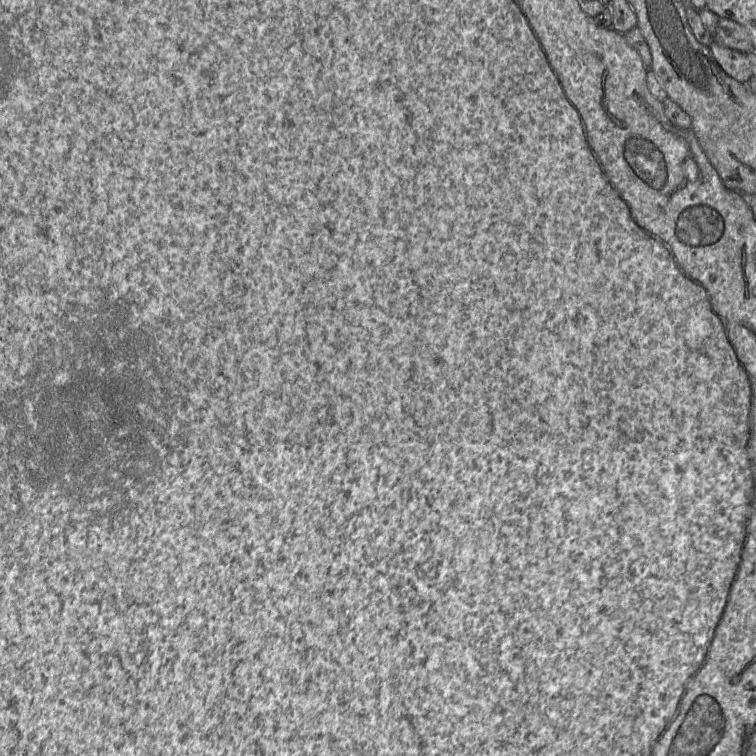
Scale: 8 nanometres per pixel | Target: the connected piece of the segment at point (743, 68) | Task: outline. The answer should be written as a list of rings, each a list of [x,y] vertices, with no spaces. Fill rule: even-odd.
[[[712,42],[708,47],[723,71],[736,81],[746,83],[753,76],[746,53],[721,46],[716,42]]]

